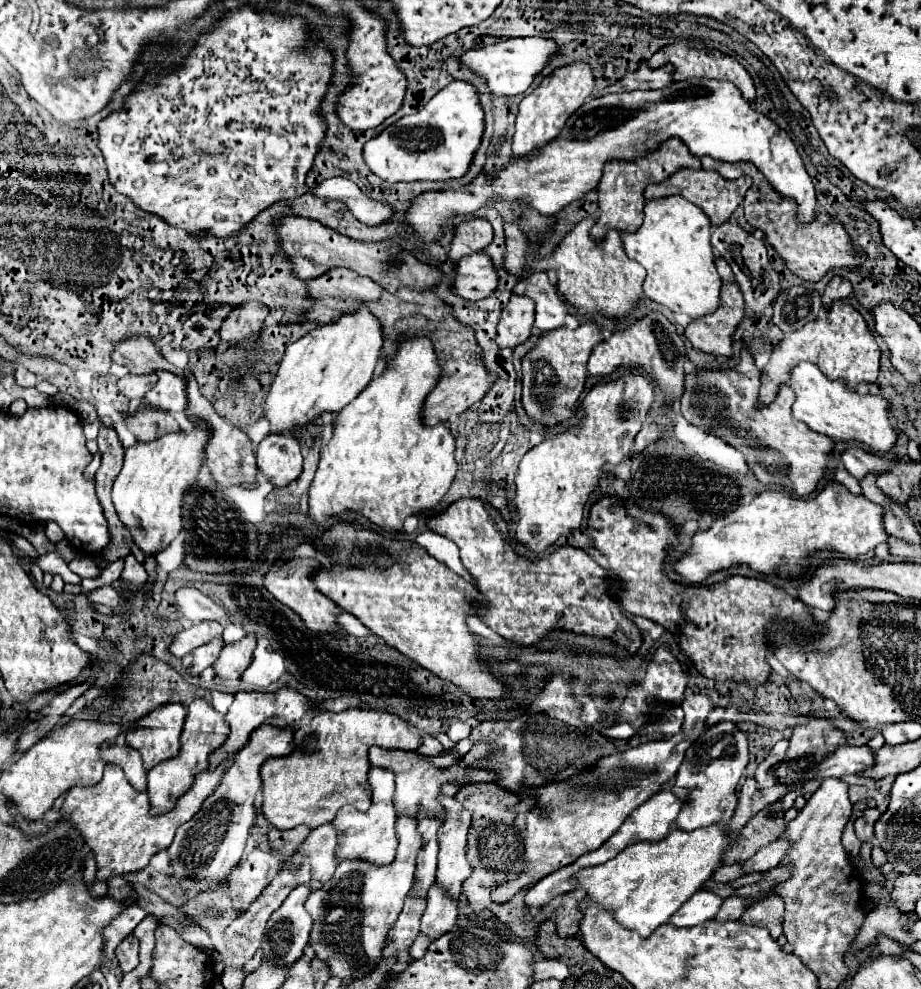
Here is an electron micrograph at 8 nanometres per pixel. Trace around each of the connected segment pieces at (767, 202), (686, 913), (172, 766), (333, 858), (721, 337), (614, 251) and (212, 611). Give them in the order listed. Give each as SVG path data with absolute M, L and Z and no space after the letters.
M702 158L702 168L716 170L728 180L740 178L742 174L752 176L752 186L744 198L746 220L750 226L754 226L766 234L766 242L772 244L772 248L786 260L788 268L796 276L810 280L810 282L818 282L830 268L854 268L864 260L864 254L852 246L852 240L846 234L844 226L830 214L818 212L818 216L810 224L806 224L806 226L798 224L798 204L794 204L794 200L790 200L790 198L778 196L778 192L774 192L774 188L770 188L770 184L762 176L762 172L758 172L758 168L754 168L754 164L750 164L750 162L730 164L730 162L722 162L722 160L718 162L714 158Z
M698 890L674 916L670 916L670 924L686 928L708 922L716 918L718 910L722 908L722 898L712 890Z
M194 698L194 702L188 706L188 714L186 714L186 722L184 722L182 738L180 738L182 746L180 746L178 756L164 760L162 764L156 764L148 772L148 796L150 796L154 814L168 812L174 806L176 798L182 796L182 792L190 788L194 772L202 772L202 768L208 768L208 754L224 744L224 740L228 738L228 730L230 726L226 724L224 714L220 714L204 698Z
M332 822L310 832L306 842L298 848L298 854L308 854L312 866L312 878L320 882L328 882L338 866L338 830Z
M716 258L716 268L718 268L718 274L722 278L720 304L718 304L716 312L706 314L698 320L692 320L686 326L684 336L692 342L694 348L698 348L702 352L708 352L708 354L714 354L714 356L730 356L732 354L732 334L734 334L736 326L740 324L740 320L744 316L744 298L742 298L742 292L740 292L738 284L734 284L734 274L732 274L728 262L724 258Z
M588 216L574 224L574 228L564 236L564 240L544 258L536 256L530 248L530 240L522 234L514 224L504 224L506 234L506 262L504 268L514 276L532 274L538 270L552 270L558 278L558 290L570 304L576 306L576 314L592 314L600 312L608 318L624 318L632 310L632 306L642 298L642 282L646 270L630 260L620 244L618 232L608 232L602 242L590 236L590 228L594 226L596 216Z
M184 588L176 592L176 600L178 600L178 610L190 618L192 622L200 622L200 620L216 620L222 626L228 624L228 616L226 612L212 602L210 598L206 598L200 590L196 588Z

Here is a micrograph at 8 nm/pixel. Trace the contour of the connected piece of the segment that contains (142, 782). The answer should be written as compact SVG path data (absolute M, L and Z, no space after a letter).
M112 744L112 746L102 748L100 756L102 756L102 760L106 764L118 764L118 766L122 766L128 782L136 790L146 790L146 770L142 766L142 756L140 756L140 752L136 748Z

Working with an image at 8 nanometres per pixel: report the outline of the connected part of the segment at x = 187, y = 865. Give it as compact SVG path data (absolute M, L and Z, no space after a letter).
M268 724L256 728L252 732L250 740L246 742L246 746L236 752L234 762L226 770L220 786L204 800L202 808L186 824L182 824L176 830L174 842L168 846L168 854L170 854L170 860L172 860L174 876L176 878L194 878L198 882L198 890L196 892L186 892L188 898L198 894L200 890L216 890L218 884L226 880L228 872L242 860L242 854L244 854L244 848L246 848L246 840L248 840L250 828L254 826L254 818L256 818L254 800L256 800L256 794L262 788L262 780L258 776L258 770L260 770L260 766L264 764L266 758L288 756L288 752L292 750L292 738L294 738L294 728L274 728L274 726L268 726Z

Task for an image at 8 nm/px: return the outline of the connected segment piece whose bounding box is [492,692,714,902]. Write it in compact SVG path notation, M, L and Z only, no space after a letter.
M688 692L682 700L681 708L684 721L680 734L670 736L668 740L644 742L636 748L626 748L622 754L606 756L606 760L600 760L598 768L594 766L592 770L584 770L578 776L572 776L570 780L546 784L544 788L534 790L538 804L546 808L546 816L532 816L526 812L518 814L514 820L524 836L524 860L528 862L528 868L516 880L498 884L492 892L492 900L508 902L522 888L530 888L540 878L572 864L578 856L600 848L640 804L644 804L662 788L662 784L676 776L686 750L706 728L702 710L712 710L714 704L704 694Z

